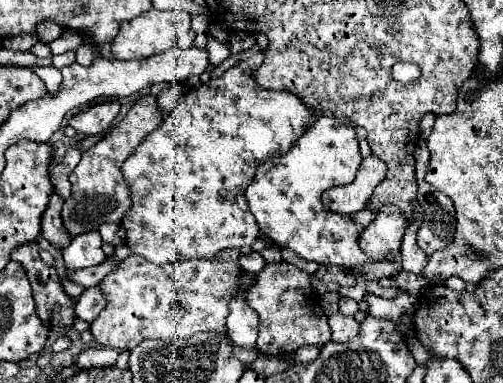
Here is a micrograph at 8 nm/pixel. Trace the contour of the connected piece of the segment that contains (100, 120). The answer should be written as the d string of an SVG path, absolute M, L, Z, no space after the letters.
M117 100L95 104L95 106L79 112L79 114L75 114L69 120L69 126L73 126L83 136L95 136L95 134L109 130L109 126L117 118L119 110L121 110L121 104Z

